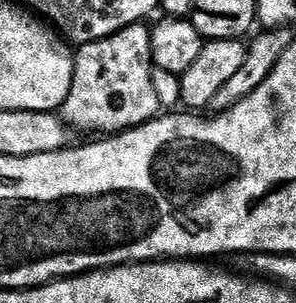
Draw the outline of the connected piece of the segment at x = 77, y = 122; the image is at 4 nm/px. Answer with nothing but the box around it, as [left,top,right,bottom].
[59,23,163,134]

